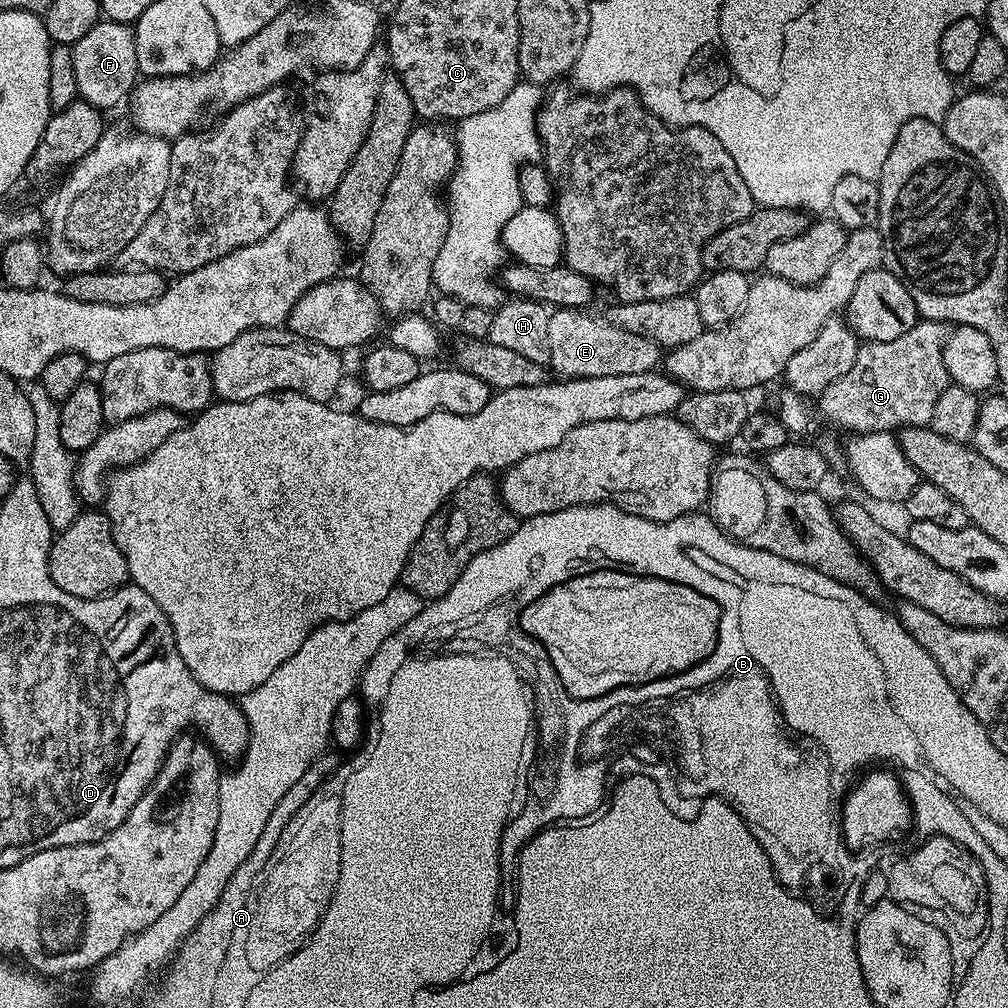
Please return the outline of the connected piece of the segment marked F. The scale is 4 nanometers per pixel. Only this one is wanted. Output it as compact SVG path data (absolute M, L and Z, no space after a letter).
M101 19L94 30L89 30L78 42L71 45L74 58L74 74L78 78L79 99L95 108L109 110L115 104L129 99L138 83L138 54L136 53L136 33L122 22Z

